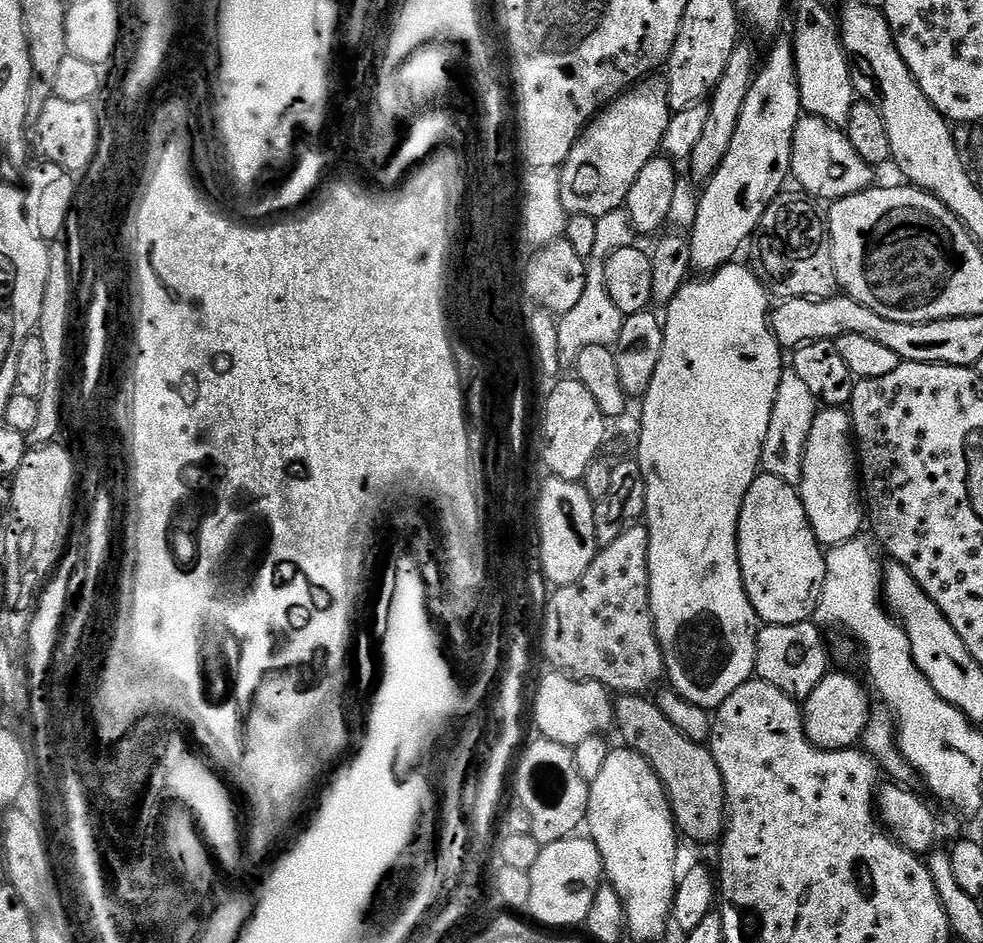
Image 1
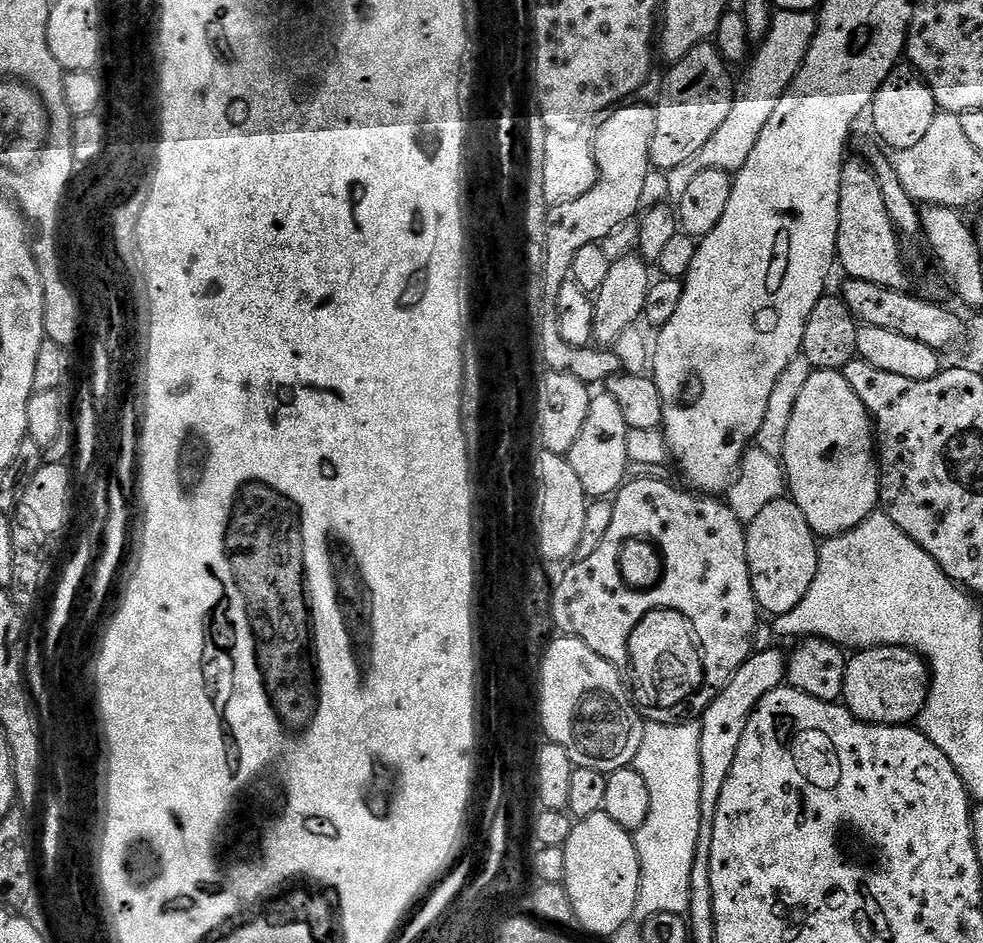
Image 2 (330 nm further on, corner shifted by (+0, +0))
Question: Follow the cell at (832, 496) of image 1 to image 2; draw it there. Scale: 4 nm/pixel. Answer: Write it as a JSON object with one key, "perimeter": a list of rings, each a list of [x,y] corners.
{"perimeter":[[[816,370],[811,373],[809,380],[798,396],[797,402],[794,403],[794,410],[792,415],[790,415],[789,429],[786,430],[784,438],[782,463],[790,499],[796,503],[798,510],[802,510],[802,515],[806,518],[806,522],[810,522],[810,530],[816,533],[817,537],[841,536],[843,532],[849,532],[851,528],[861,524],[871,512],[877,511],[880,503],[880,465],[878,463],[878,452],[874,447],[874,425],[871,416],[868,415],[866,406],[860,401],[858,394],[854,394],[850,382],[846,382],[843,371],[821,372]]]}

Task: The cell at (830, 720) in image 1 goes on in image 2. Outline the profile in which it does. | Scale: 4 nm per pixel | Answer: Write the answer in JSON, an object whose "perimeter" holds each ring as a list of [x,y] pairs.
{"perimeter":[[[865,648],[855,653],[846,666],[842,703],[865,724],[908,726],[919,717],[928,701],[928,661],[909,648]]]}

